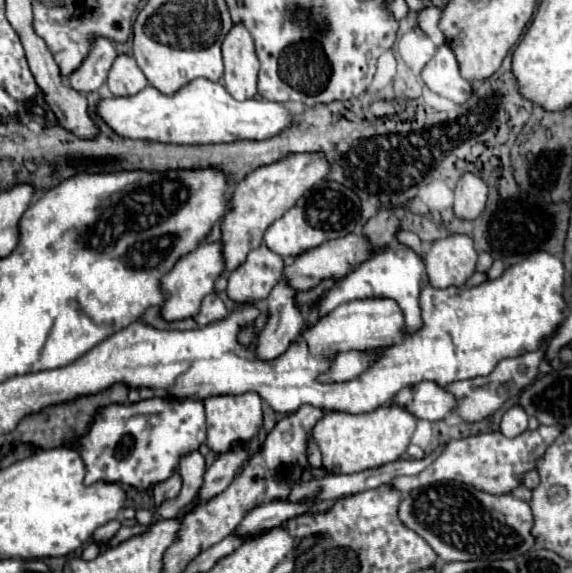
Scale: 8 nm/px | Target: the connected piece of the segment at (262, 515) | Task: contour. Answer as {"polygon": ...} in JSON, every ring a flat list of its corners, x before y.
{"polygon":[[271,501,271,503,259,505,245,515,241,525,237,527,237,533,251,535,251,533,257,533,263,529,283,525,289,519,305,513,309,507,311,507,311,503,287,503,287,501]]}

